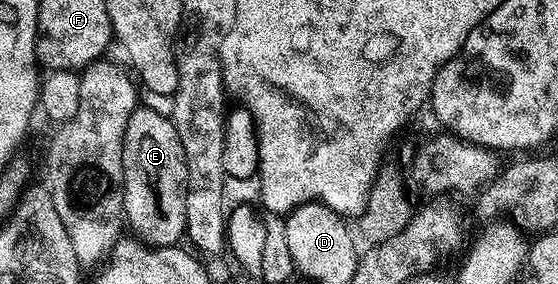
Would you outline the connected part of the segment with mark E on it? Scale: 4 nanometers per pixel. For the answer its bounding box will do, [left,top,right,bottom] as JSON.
[121,106,187,248]

